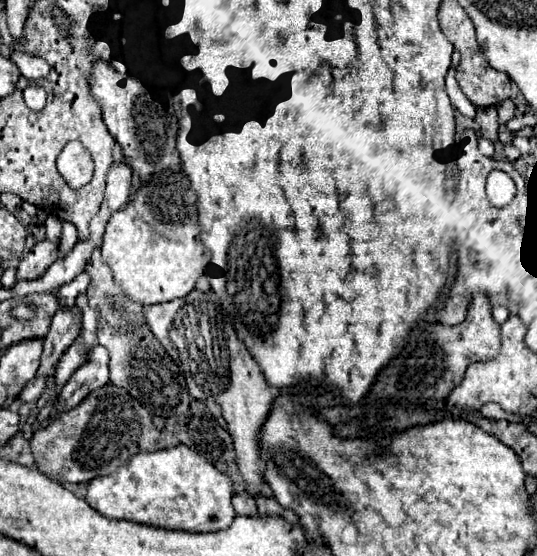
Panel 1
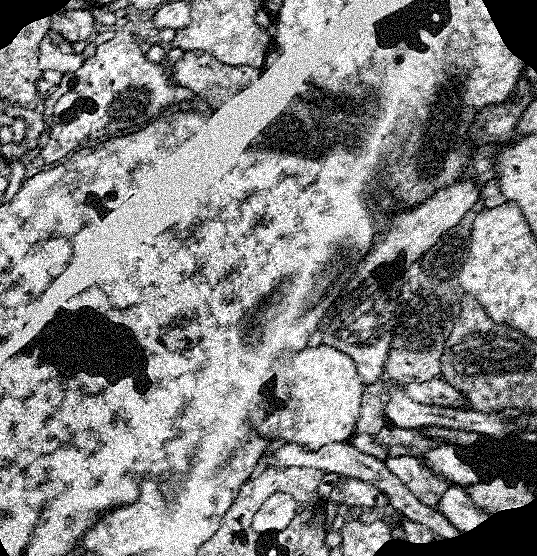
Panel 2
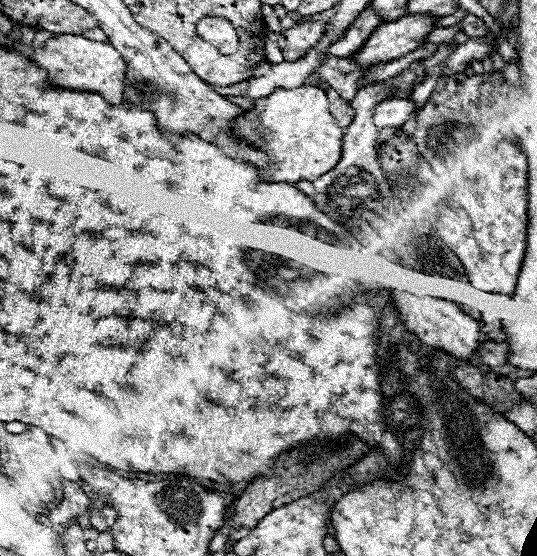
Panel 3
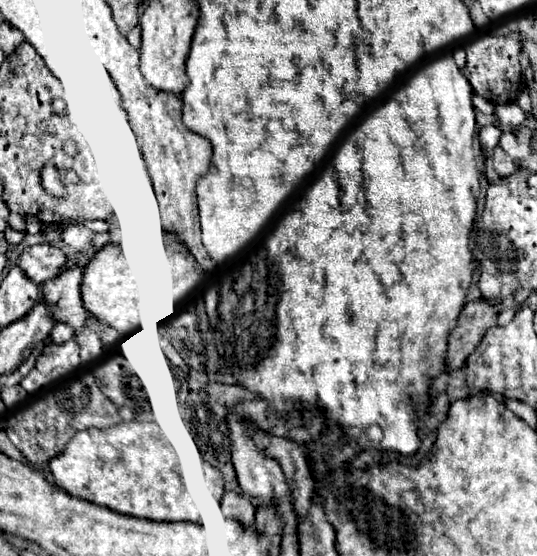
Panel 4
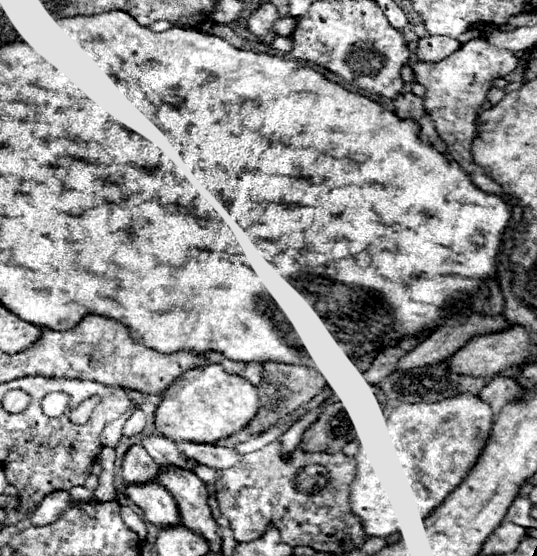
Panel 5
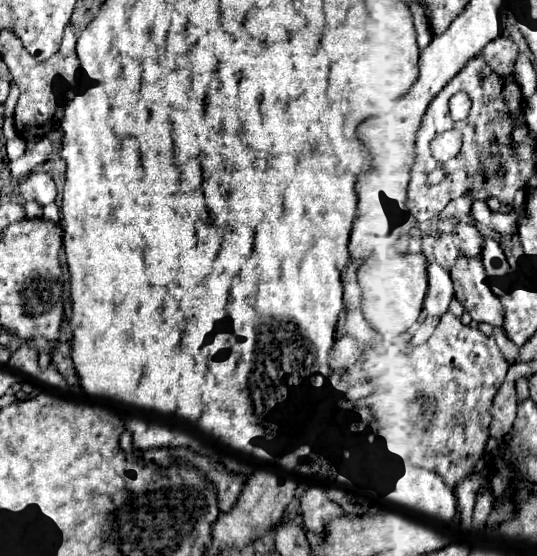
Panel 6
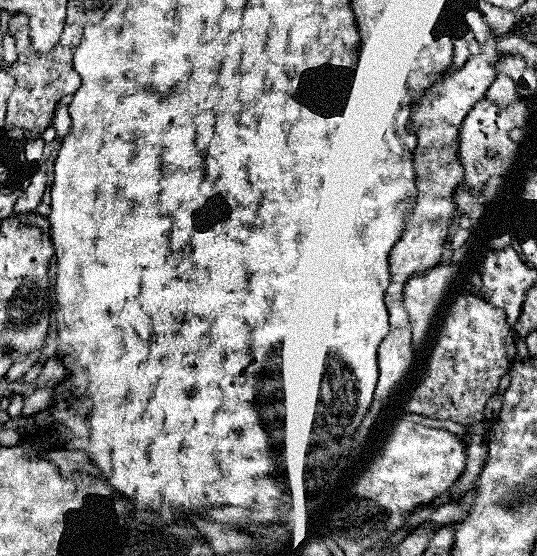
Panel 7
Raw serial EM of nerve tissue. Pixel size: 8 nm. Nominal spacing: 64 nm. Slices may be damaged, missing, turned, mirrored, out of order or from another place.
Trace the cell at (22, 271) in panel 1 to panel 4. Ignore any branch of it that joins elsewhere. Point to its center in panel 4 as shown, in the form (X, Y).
(43, 263)

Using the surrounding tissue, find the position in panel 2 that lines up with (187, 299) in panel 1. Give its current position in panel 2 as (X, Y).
(331, 344)

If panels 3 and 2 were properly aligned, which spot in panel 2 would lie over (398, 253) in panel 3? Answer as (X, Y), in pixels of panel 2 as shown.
(413, 262)

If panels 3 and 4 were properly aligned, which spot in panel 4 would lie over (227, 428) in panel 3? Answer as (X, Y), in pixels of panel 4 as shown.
(413, 264)

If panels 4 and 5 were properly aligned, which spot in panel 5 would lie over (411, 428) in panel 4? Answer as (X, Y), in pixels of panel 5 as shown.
(481, 205)

